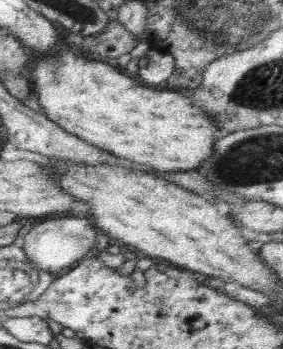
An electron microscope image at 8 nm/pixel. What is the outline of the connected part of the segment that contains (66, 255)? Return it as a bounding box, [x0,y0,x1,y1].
[20,214,98,276]

